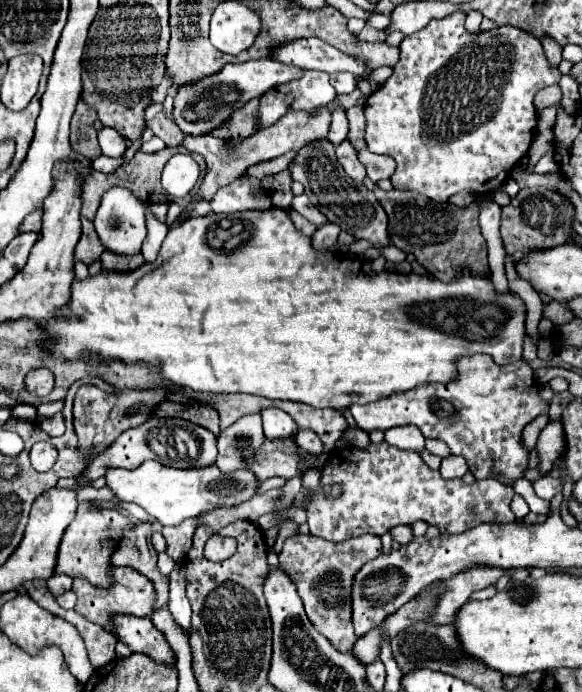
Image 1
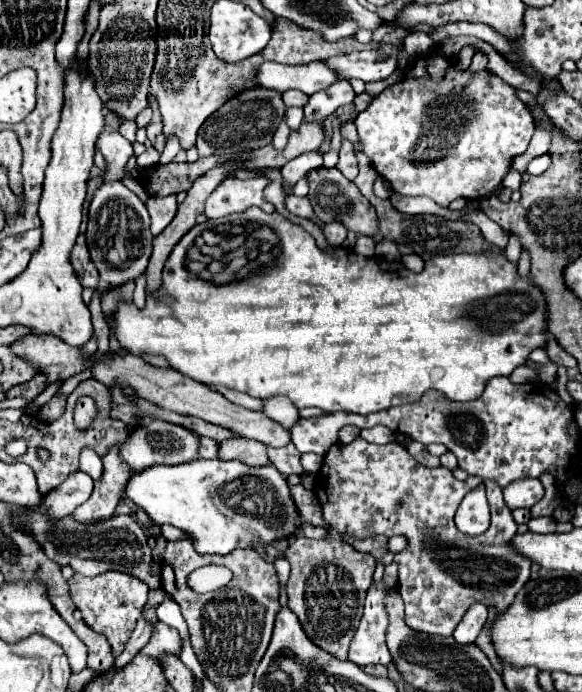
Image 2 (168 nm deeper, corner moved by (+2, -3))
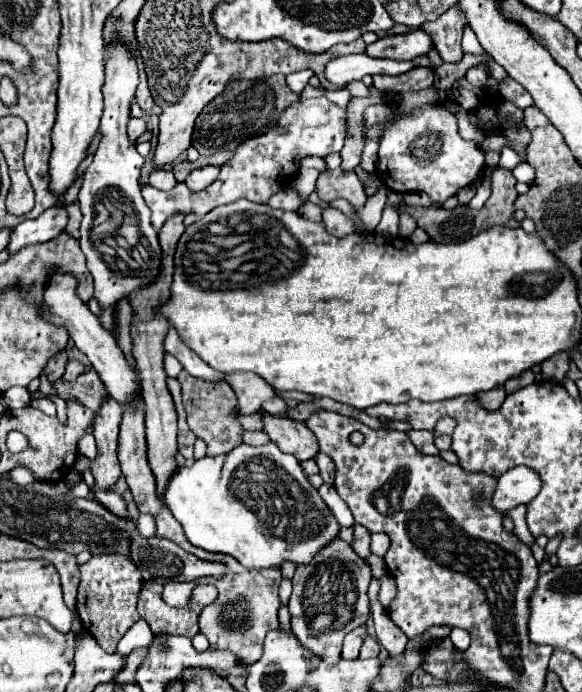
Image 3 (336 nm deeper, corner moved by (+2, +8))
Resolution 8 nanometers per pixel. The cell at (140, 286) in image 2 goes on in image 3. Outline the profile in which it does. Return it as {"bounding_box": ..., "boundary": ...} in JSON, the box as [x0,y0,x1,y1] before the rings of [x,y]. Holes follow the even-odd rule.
{"bounding_box":[164,354,182,378],"boundary":[[[166,354],[166,358],[164,358],[164,372],[166,372],[166,376],[174,376],[176,378],[180,374],[180,370],[182,370],[182,364],[174,356]]]}

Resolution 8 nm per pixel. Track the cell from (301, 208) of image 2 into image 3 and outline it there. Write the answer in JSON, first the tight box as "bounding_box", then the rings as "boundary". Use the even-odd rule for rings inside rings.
{"bounding_box":[268,188,302,212],"boundary":[[[286,188],[282,192],[276,192],[268,202],[270,208],[278,208],[278,210],[292,210],[296,212],[302,206],[302,200],[298,198],[298,194],[292,188]]]}

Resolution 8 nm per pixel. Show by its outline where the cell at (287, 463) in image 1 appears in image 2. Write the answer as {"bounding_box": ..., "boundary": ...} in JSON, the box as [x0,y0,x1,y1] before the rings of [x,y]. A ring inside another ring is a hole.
{"bounding_box":[218,437,272,467],"boundary":[[[232,437],[232,439],[220,443],[218,457],[226,459],[226,461],[236,459],[236,461],[250,465],[250,467],[266,467],[266,465],[272,465],[266,451],[268,451],[268,447],[260,441],[244,439],[244,437]]]}

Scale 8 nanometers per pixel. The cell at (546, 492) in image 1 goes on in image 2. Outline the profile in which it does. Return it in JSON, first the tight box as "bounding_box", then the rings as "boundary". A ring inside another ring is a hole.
{"bounding_box":[504,479,544,509],"boundary":[[[518,479],[510,483],[510,487],[504,487],[504,501],[510,509],[518,507],[532,507],[544,497],[544,485],[540,479]]]}

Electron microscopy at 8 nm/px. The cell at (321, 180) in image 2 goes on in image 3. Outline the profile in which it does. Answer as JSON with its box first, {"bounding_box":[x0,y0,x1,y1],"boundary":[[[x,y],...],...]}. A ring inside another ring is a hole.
{"bounding_box":[316,168,366,208],"boundary":[[[342,168],[324,170],[318,176],[316,192],[320,200],[326,204],[334,198],[346,198],[354,208],[360,208],[366,202],[364,186],[354,170],[342,170]]]}

